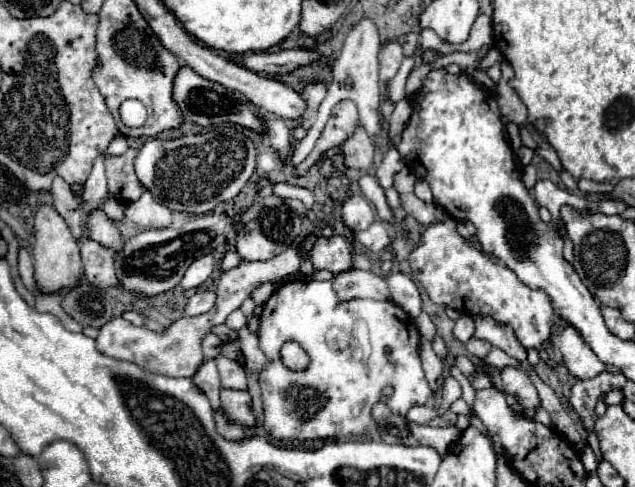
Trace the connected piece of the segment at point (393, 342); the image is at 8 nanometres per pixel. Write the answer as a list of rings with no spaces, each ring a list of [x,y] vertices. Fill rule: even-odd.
[[[319,280],[285,282],[265,302],[265,308],[261,314],[261,326],[259,326],[259,348],[271,362],[259,374],[265,430],[275,440],[309,440],[309,438],[323,440],[323,438],[363,434],[365,430],[361,430],[361,418],[363,416],[367,418],[371,406],[377,400],[381,400],[385,386],[393,386],[393,396],[387,400],[387,406],[401,416],[405,416],[411,406],[427,404],[427,400],[429,400],[429,396],[433,396],[433,392],[423,374],[423,366],[421,366],[421,358],[419,358],[419,342],[421,340],[419,340],[419,332],[417,332],[415,324],[405,314],[405,310],[401,306],[397,306],[395,302],[361,300],[361,298],[341,302],[333,290],[331,280],[327,280],[327,282],[319,282]],[[285,340],[297,340],[305,348],[305,352],[311,358],[307,370],[291,372],[283,366],[283,362],[279,358],[279,350]],[[305,390],[313,390],[313,396],[317,396],[321,400],[321,406],[313,412],[309,412],[311,396],[307,396]]]

